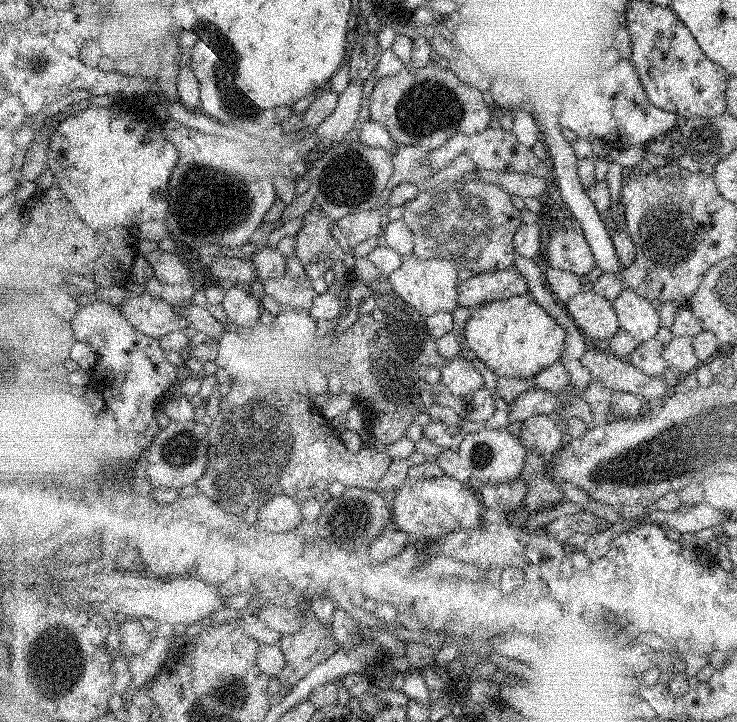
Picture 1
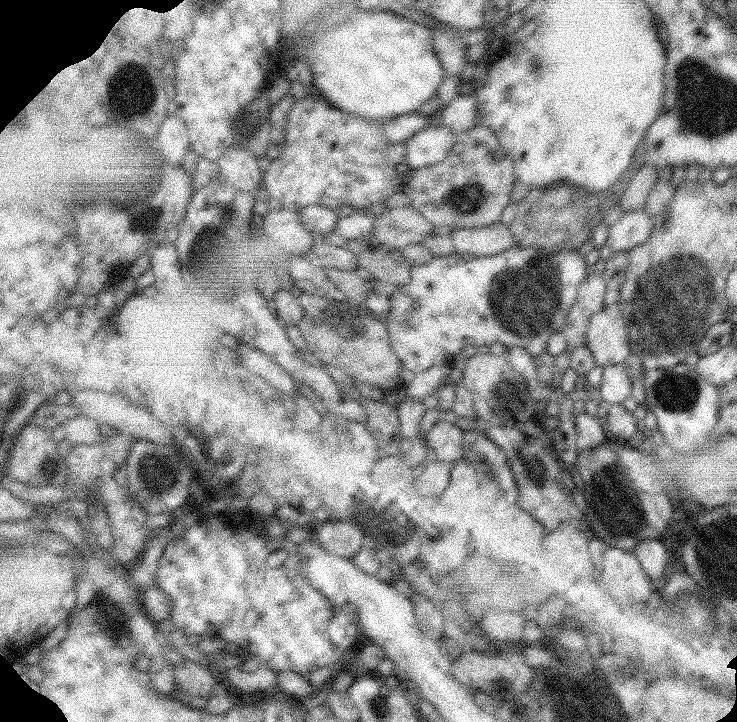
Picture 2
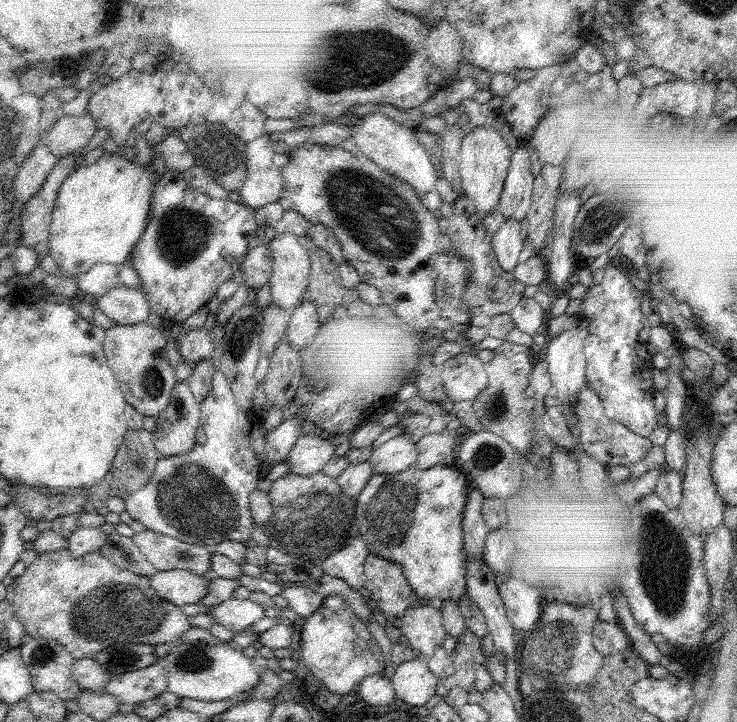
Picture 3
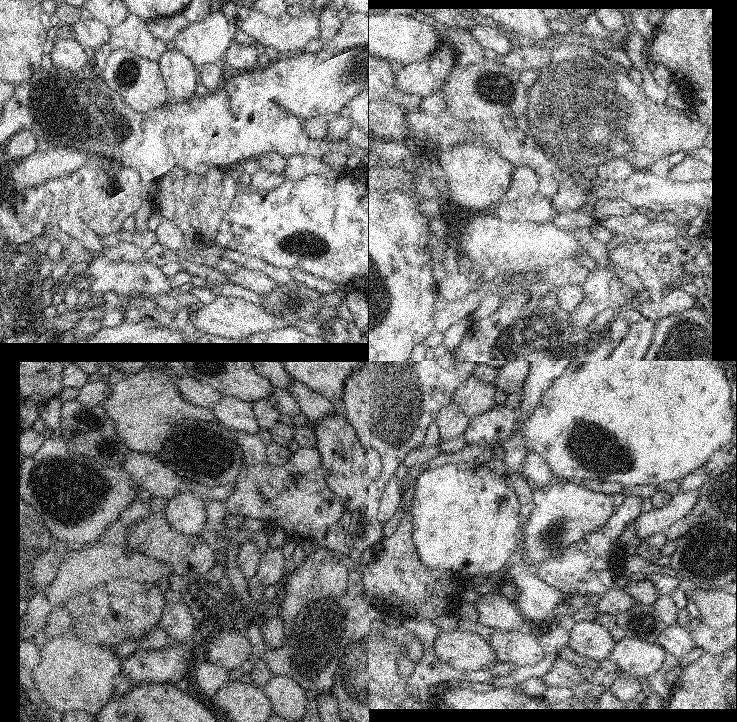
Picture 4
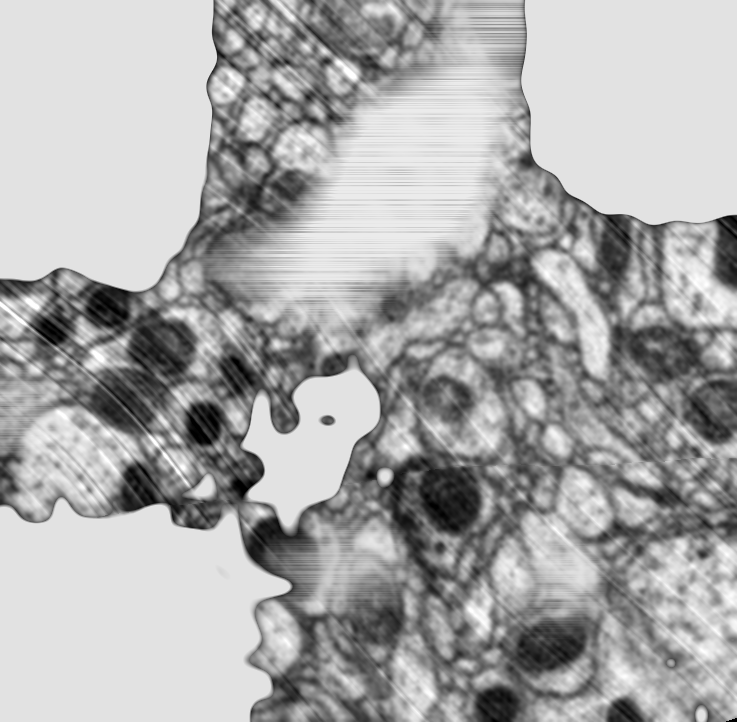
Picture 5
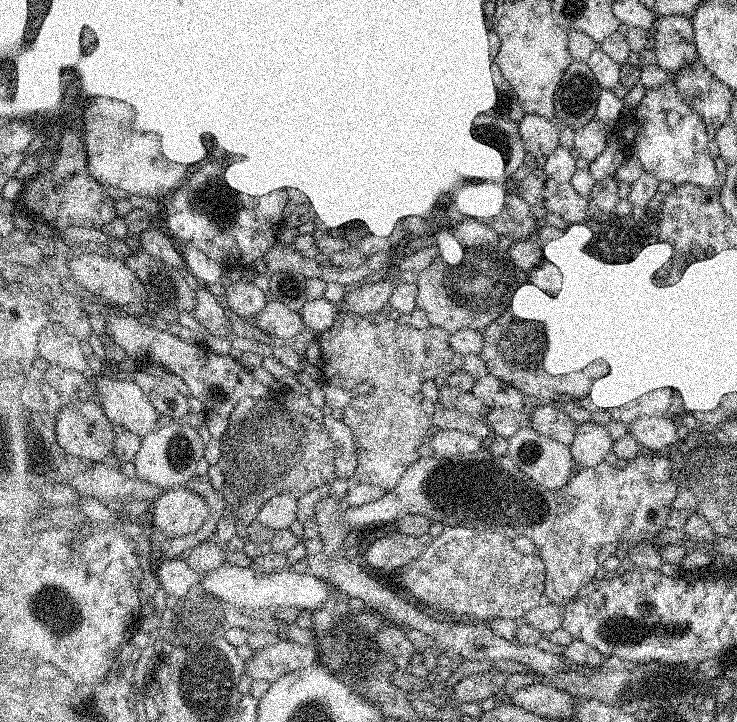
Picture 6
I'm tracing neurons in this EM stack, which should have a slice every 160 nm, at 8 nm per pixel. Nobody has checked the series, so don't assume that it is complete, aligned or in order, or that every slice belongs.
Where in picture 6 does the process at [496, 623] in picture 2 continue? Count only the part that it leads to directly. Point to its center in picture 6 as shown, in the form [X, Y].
[657, 434]

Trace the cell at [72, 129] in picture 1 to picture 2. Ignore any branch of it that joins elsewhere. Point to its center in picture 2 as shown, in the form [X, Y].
[373, 71]

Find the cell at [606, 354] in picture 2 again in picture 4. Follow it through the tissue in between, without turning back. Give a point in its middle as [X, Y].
[158, 479]

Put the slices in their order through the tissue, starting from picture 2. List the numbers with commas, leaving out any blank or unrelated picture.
2, 3, 5, 6, 4, 1

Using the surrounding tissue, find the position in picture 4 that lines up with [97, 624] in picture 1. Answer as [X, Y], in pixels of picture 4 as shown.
[391, 267]

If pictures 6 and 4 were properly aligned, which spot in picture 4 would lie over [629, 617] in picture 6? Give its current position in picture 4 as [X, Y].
[269, 232]

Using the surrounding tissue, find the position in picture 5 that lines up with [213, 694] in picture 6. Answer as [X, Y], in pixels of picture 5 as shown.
[725, 407]

